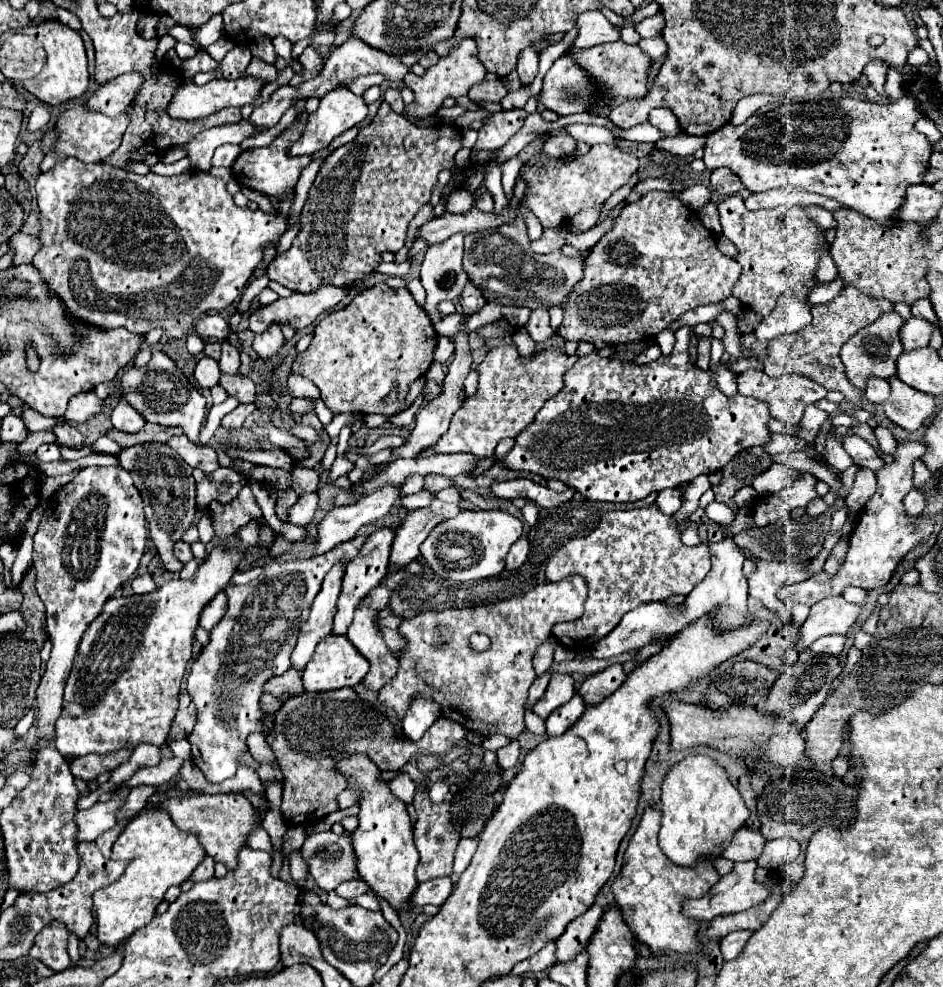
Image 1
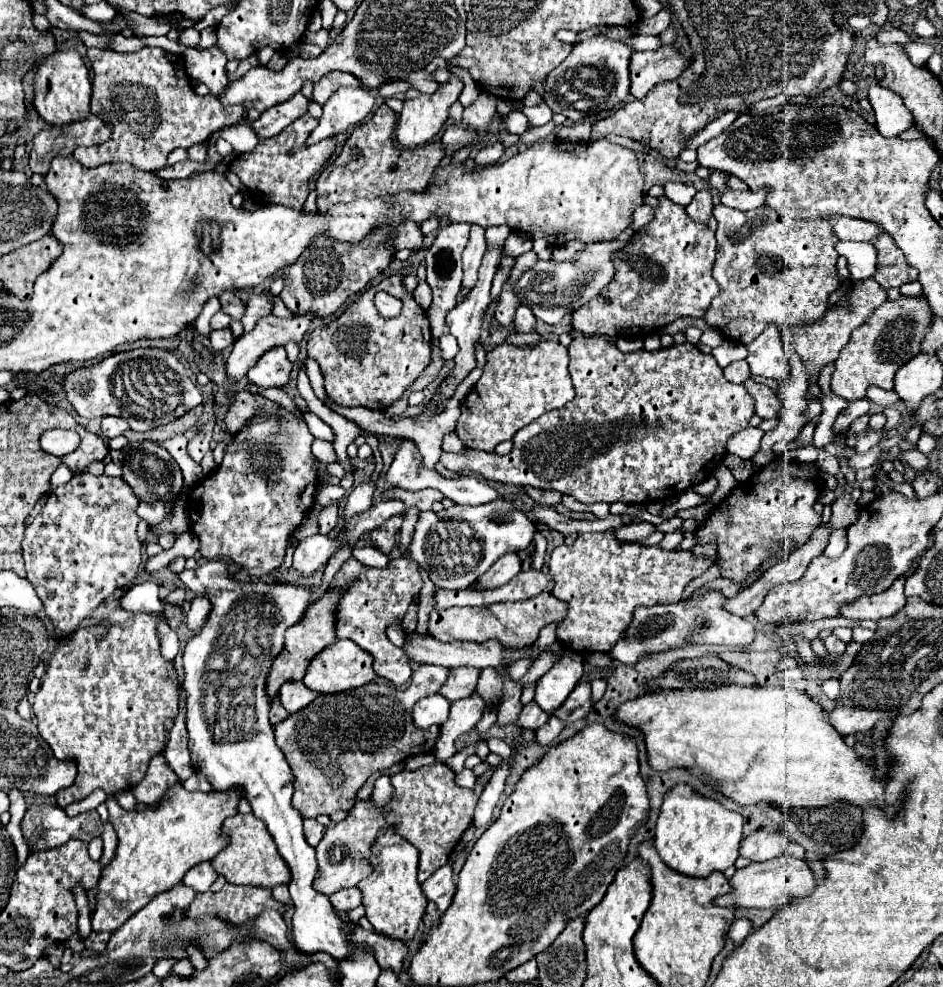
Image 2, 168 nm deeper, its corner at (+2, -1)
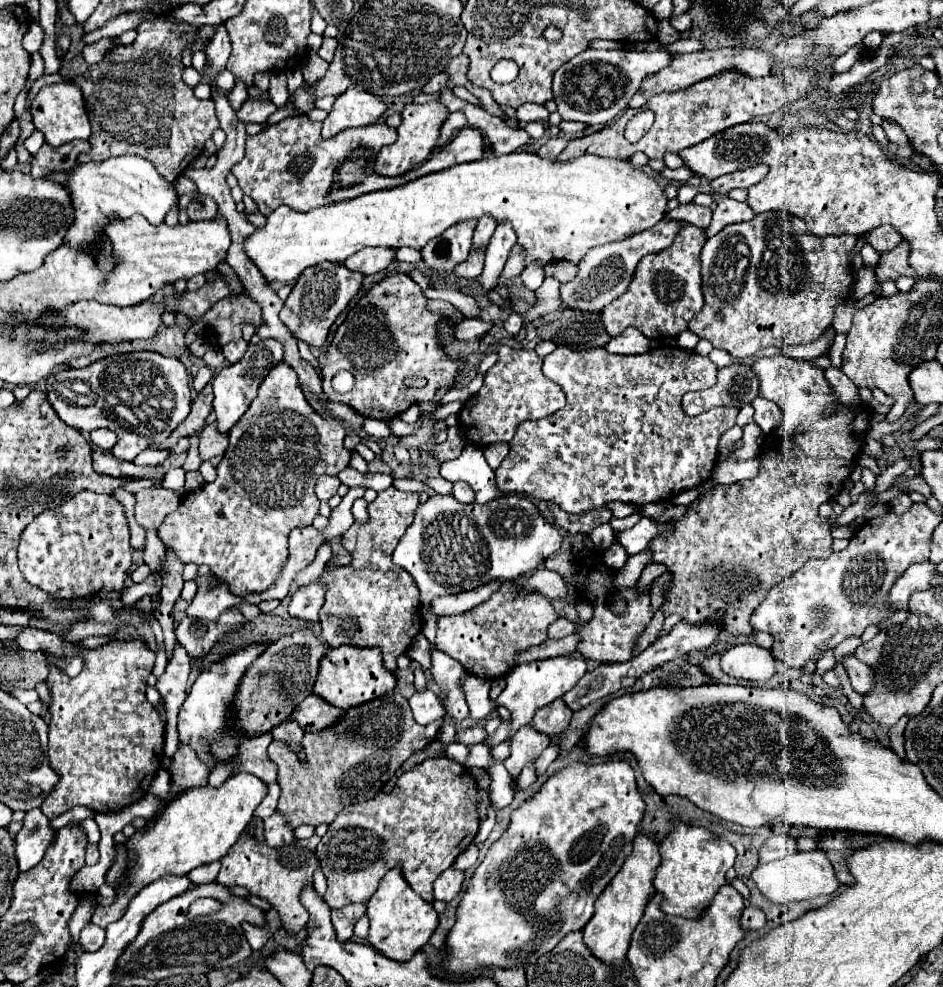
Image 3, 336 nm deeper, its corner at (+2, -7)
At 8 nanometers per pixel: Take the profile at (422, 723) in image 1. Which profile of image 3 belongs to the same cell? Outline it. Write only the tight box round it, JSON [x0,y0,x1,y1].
[410,689,444,725]

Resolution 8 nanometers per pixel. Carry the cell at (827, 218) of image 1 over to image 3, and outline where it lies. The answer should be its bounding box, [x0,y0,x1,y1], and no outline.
[866,225,902,253]

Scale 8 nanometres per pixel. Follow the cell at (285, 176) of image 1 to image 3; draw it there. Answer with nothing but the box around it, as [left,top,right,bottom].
[230,115,398,215]

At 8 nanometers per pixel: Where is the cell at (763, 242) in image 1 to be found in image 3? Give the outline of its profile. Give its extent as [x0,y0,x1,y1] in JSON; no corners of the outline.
[688,211,858,359]

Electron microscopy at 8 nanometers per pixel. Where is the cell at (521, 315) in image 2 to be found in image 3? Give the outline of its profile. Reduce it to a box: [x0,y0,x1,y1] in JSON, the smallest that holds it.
[504,313,524,335]

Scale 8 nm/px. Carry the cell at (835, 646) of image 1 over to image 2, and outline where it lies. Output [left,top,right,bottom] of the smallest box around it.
[824,635,846,657]

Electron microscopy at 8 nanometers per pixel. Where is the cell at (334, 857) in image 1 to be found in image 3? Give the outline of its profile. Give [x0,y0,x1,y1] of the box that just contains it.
[316,757,480,909]

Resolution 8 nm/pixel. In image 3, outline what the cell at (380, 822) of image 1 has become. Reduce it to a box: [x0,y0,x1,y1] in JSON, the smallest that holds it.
[366,869,438,961]

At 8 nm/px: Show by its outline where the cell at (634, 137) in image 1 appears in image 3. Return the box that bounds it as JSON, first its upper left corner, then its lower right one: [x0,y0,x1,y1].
[538,137,566,159]

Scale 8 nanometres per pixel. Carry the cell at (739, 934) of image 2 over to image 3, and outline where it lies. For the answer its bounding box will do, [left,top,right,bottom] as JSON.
[740,905,766,931]

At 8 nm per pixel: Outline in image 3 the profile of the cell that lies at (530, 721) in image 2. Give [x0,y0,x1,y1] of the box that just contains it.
[504,725,550,779]

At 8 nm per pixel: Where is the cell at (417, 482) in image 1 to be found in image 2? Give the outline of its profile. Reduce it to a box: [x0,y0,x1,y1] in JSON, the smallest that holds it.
[456,341,574,453]

